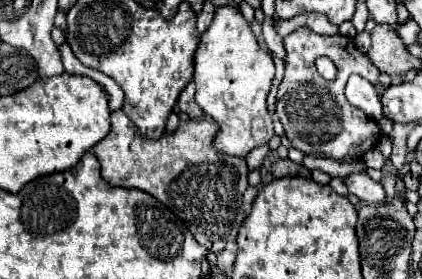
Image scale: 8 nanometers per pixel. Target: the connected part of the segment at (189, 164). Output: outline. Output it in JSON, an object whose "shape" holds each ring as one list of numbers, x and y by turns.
{"shape":[[123,110,111,112,109,134,95,144,95,156,101,164,101,176,123,188,137,188,161,200,187,228,197,236,197,242,211,252,221,252,227,242,237,238,245,220,243,194,247,190,247,164,243,158,217,154,209,142,217,134,217,124,209,120,179,122,175,132,165,132,159,140,141,138,137,126]]}

